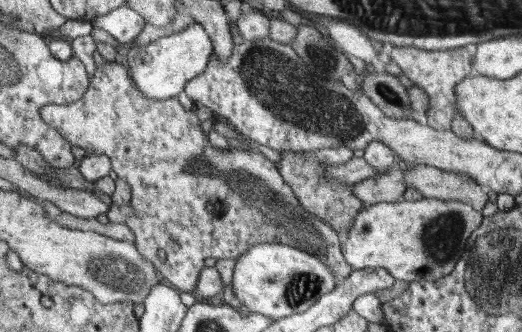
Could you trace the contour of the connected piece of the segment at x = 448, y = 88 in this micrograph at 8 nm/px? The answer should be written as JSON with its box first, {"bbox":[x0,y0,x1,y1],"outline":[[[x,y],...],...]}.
{"bbox":[391,47,474,129],"outline":[[[393,47],[391,60],[397,64],[415,86],[423,88],[429,96],[429,109],[421,116],[427,125],[436,129],[452,129],[454,118],[458,114],[458,100],[456,90],[459,83],[463,82],[473,70],[474,53],[465,47],[447,50],[428,51],[415,47]]]}

